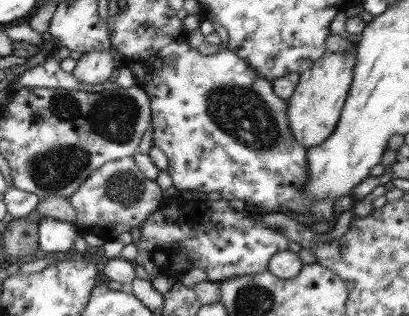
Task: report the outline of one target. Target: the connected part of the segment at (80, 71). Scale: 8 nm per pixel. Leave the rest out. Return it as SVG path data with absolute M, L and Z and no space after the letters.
M108 50L86 52L76 60L76 66L71 72L72 76L80 84L90 84L90 86L106 82L114 69L109 53Z

